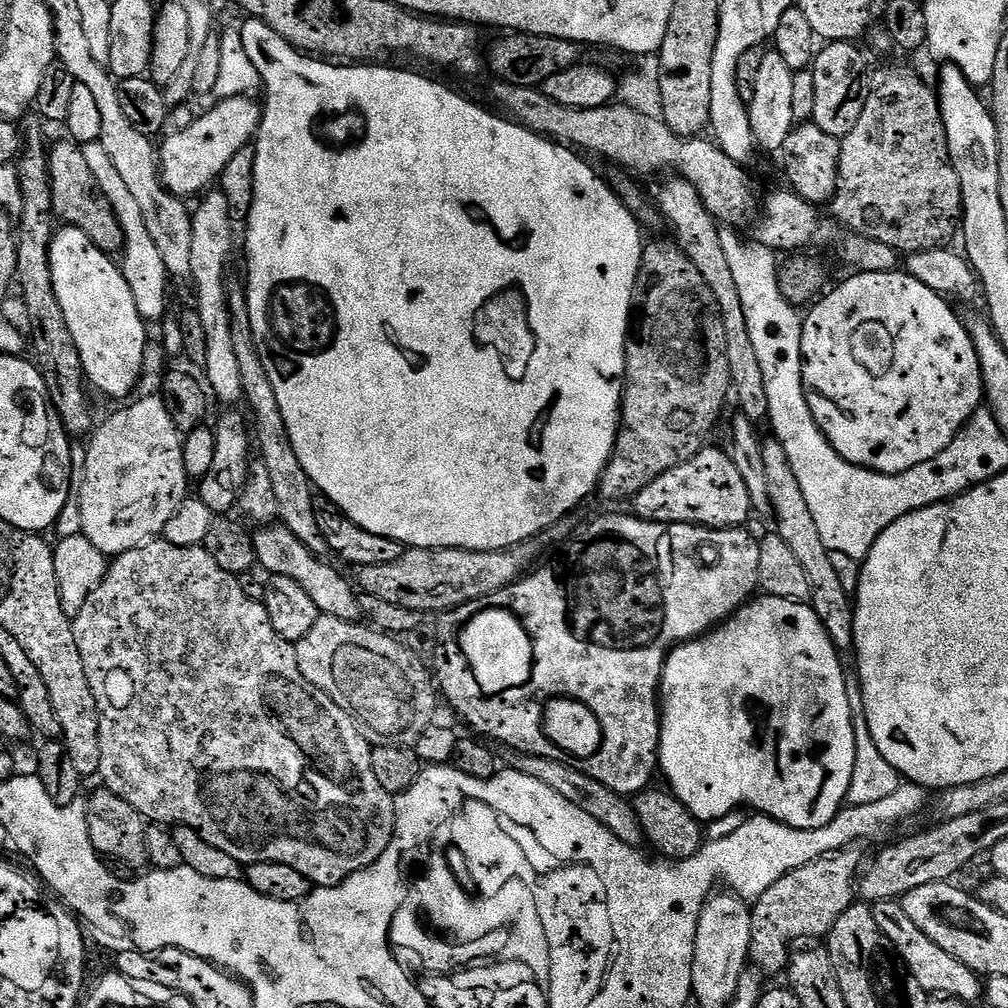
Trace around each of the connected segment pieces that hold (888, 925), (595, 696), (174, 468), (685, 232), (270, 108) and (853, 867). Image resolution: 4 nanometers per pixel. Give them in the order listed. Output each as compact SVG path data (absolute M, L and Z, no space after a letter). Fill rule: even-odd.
M883 900L871 905L871 909L878 926L882 929L882 934L890 938L890 942L904 960L904 965L908 967L910 974L914 974L914 978L918 978L918 986L922 986L924 992L963 1000L968 1006L972 1006L979 996L981 999L985 995L986 988L981 977L977 976L974 970L970 970L970 966L962 966L958 958L946 954L946 950L930 942L930 938L926 938L926 934L922 934L922 930L918 930L913 919L906 914L906 910L902 910L900 900Z
M628 512L626 514L608 514L596 519L581 530L577 540L571 539L563 545L563 548L565 547L564 553L556 557L548 568L538 569L539 567L537 567L535 571L517 580L509 588L498 590L493 596L490 596L490 602L496 606L496 614L502 616L498 622L516 622L516 626L520 626L522 632L526 634L526 642L530 648L526 678L514 686L502 688L500 694L496 694L496 696L484 696L484 692L478 687L460 688L460 678L456 674L439 675L437 673L434 680L443 699L444 696L448 699L449 706L476 731L473 733L479 734L489 741L497 740L498 743L513 748L511 751L516 754L541 756L542 758L550 758L554 762L563 762L565 766L577 766L582 770L582 774L590 774L590 778L602 782L602 786L610 786L610 790L614 790L619 796L635 797L637 792L644 791L653 783L652 775L657 775L658 772L660 762L660 679L664 673L664 664L668 660L668 653L676 645L703 636L705 632L715 628L717 624L723 624L736 609L747 604L757 595L760 586L758 578L760 541L755 535L752 537L750 533L744 531L748 530L740 526L728 528L728 536L724 536L724 528L710 528L702 524L658 523L656 520L644 520ZM564 689L568 689L572 695L580 696L582 700L587 700L588 704L592 705L590 714L593 715L597 731L600 733L600 745L592 756L582 755L577 758L574 755L566 755L558 746L554 745L554 742L550 742L550 738L546 734L544 711L550 702L550 697L560 696L560 692L564 692Z
M156 394L156 396L144 396L141 400L133 399L131 402L133 404L125 403L123 406L125 408L120 408L117 410L113 416L108 416L104 420L104 425L97 427L95 431L91 433L90 439L87 441L88 444L88 453L84 456L84 473L79 473L78 476L78 495L80 498L80 505L82 506L82 534L86 537L90 542L94 542L94 546L98 546L98 550L102 550L104 555L109 558L115 558L121 556L126 550L134 550L135 548L141 547L148 543L149 540L159 537L161 533L164 531L164 527L166 526L166 522L170 522L170 518L174 518L174 514L184 505L184 501L189 499L190 492L188 492L188 483L190 483L190 477L188 475L188 471L186 470L186 466L184 465L184 436L182 435L179 428L176 427L176 423L174 422L174 418L170 414L170 410L168 409L168 403L164 400L163 395Z
M668 178L660 188L654 204L661 217L672 223L678 243L684 253L698 266L706 286L718 298L718 310L722 310L722 327L726 330L726 359L730 362L730 378L734 400L740 403L739 411L746 418L757 422L768 419L768 399L766 398L766 381L762 378L762 366L758 366L758 353L754 351L754 342L750 339L750 330L746 326L746 313L742 311L742 298L738 294L738 285L734 283L730 265L726 263L726 250L722 250L720 237L721 225L712 217L710 210L702 202L698 190L689 180Z
M248 18L248 19L245 19L245 20L244 20L244 21L243 21L243 22L244 22L244 23L245 23L245 24L244 24L244 25L242 25L242 26L241 26L241 28L240 28L240 44L239 44L239 47L240 47L240 48L241 48L241 49L242 49L242 51L244 51L244 53L245 53L245 54L246 54L246 58L250 58L250 62L251 62L251 63L252 63L252 65L253 65L253 66L254 66L254 70L258 70L258 74L259 74L259 75L260 75L260 78L261 78L261 81L262 81L262 88L263 88L263 91L264 91L264 92L265 92L265 93L266 93L266 92L267 92L267 91L268 91L268 97L266 97L266 98L265 98L265 97L263 97L263 100L262 100L262 115L261 115L261 118L260 118L260 131L259 131L259 132L257 132L257 133L256 133L256 135L255 135L255 137L254 137L254 147L255 147L255 149L256 149L256 161L255 161L255 162L254 162L254 206L250 206L250 210L249 210L249 211L248 211L248 214L247 214L247 217L246 217L246 223L248 223L248 233L246 233L246 234L245 234L245 236L244 236L244 256L245 256L245 258L246 258L246 259L248 259L248 284L247 284L247 280L246 280L246 291L247 291L247 294L248 294L248 313L249 313L249 314L250 314L250 326L251 326L251 327L252 327L252 333L253 333L253 334L254 334L254 338L255 338L255 339L256 339L256 343L257 343L257 344L259 344L259 345L260 345L260 347L261 347L261 350L260 350L260 353L261 353L261 354L262 354L262 358L263 358L263 359L264 359L264 365L265 365L265 366L266 366L266 374L270 374L270 382L271 382L271 383L272 383L272 385L273 385L273 386L274 386L274 394L278 394L278 406L282 406L282 418L286 418L286 430L290 430L290 442L294 442L294 454L298 454L298 462L302 462L302 470L306 470L306 474L307 474L307 475L308 475L308 477L310 477L310 479L311 479L311 480L312 480L312 482L313 482L313 485L314 485L314 488L315 488L315 491L316 491L316 492L317 492L317 493L319 493L319 495L321 495L321 496L325 496L325 498L327 498L327 499L328 499L328 500L329 500L329 501L330 501L330 502L334 502L334 503L335 503L335 504L336 504L336 505L338 505L338 507L339 507L339 508L341 508L341 509L342 509L342 510L343 510L343 511L344 511L344 513L345 513L345 514L347 514L347 516L348 516L348 517L349 517L349 518L351 518L351 519L352 519L352 521L354 521L354 522L355 522L355 523L356 523L356 524L357 524L357 525L358 525L358 526L362 526L362 530L370 530L370 534L378 534L378 535L379 535L379 536L385 536L385 537L386 537L386 538L394 538L394 539L395 539L395 540L397 540L397 541L398 541L398 542L402 542L402 543L403 543L403 544L404 544L404 545L405 545L405 546L407 546L407 547L409 547L409 548L465 548L465 549L466 549L466 550L482 550L482 551L483 551L483 552L489 552L489 551L490 551L490 550L502 550L502 549L503 549L503 548L512 548L512 547L514 547L514 545L515 545L515 544L524 544L524 543L525 543L525 542L528 542L528 539L530 539L530 540L529 540L529 541L531 541L531 540L532 540L532 539L533 539L533 538L536 538L536 537L539 537L539 536L540 536L540 535L541 535L541 533L543 533L543 532L544 532L544 531L545 531L545 530L547 530L547 529L549 529L549 528L551 528L551 527L553 527L553 526L556 526L556 525L559 525L559 524L560 524L560 523L561 523L561 521L563 521L563 520L560 520L560 519L562 519L562 518L563 518L563 516L568 516L568 515L570 515L570 514L571 514L571 512L572 512L572 511L574 511L574 510L575 510L575 508L576 508L576 507L578 507L578 506L579 506L579 504L580 504L580 503L582 503L582 502L583 502L583 500L584 500L584 499L586 499L586 498L587 498L587 496L588 496L588 495L590 495L590 494L591 494L591 492L592 492L592 491L594 491L594 492L596 492L596 491L597 491L597 489L599 489L599 487L600 487L600 479L601 479L601 478L603 478L603 477L604 477L604 471L605 471L605 470L606 470L606 466L607 466L607 465L608 465L608 463L609 463L609 462L610 462L610 458L611 458L611 457L612 457L612 451L613 451L613 450L614 450L614 446L615 446L615 445L616 445L616 435L617 435L617 434L618 434L618 433L620 433L620 407L621 407L621 405L622 405L622 404L623 404L623 402L624 402L624 382L625 382L625 379L626 379L626 377L627 377L627 375L628 375L628 367L627 367L627 366L626 366L626 350L627 350L627 349L628 349L628 338L629 338L629 335L630 335L630 321L631 321L631 320L632 320L632 319L633 319L633 316L634 316L634 297L635 297L635 294L636 294L636 281L637 281L637 280L639 280L639 279L640 279L640 259L641 259L641 258L642 258L642 254L643 254L643 253L644 253L644 246L645 246L645 243L646 243L646 240L645 240L645 237L644 237L644 238L642 238L642 237L640 237L640 228L642 228L642 224L641 224L641 221L639 221L639 220L637 220L637 218L636 218L636 215L635 215L635 214L634 214L634 213L633 213L633 212L632 212L632 211L631 211L631 210L630 210L630 209L628 209L628 208L627 208L627 207L626 207L626 205L625 205L625 204L624 204L624 203L622 203L622 202L621 202L621 200L620 200L620 197L619 197L619 196L617 196L617 195L616 195L616 189L615 189L615 188L613 188L613 187L612 187L612 185L611 185L611 183L609 183L609 181L608 181L608 180L607 180L607 179L605 179L605 180L603 180L603 178L602 178L602 177L600 177L600 176L599 176L599 174L598 174L598 173L596 173L596 172L595 172L595 170L594 170L594 169L592 169L592 168L591 168L591 166L590 166L590 165L588 165L588 164L587 164L587 162L586 162L586 161L584 161L584 160L583 160L583 158L584 158L584 159L585 159L585 157L584 157L584 156L583 156L583 155L581 155L581 153L580 153L580 152L579 152L579 151L576 151L576 150L573 150L573 149L572 149L572 148L571 148L571 147L568 147L568 146L565 146L565 145L563 145L563 144L561 144L561 143L559 143L559 142L557 142L557 141L555 141L555 140L549 140L549 139L548 139L548 137L547 137L547 136L540 136L540 135L538 135L538 133L536 133L536 132L531 132L531 130L530 130L530 129L529 129L529 128L524 128L524 127L523 127L523 126L521 126L521 124L518 124L518 123L515 123L515 122L513 122L513 121L512 121L512 120L511 120L511 119L508 119L508 118L505 118L505 117L504 117L504 116L503 116L503 115L500 115L500 114L497 114L497 113L496 113L496 112L495 112L495 111L492 111L492 112L493 112L493 113L492 113L492 112L487 112L487 110L486 110L486 109L484 109L484 108L479 108L479 106L478 106L478 105L476 105L476 104L471 104L471 102L470 102L470 101L468 101L468 100L467 100L467 98L466 98L466 97L464 97L464 96L459 96L459 94L458 94L458 93L456 93L456 92L451 92L451 90L450 90L450 89L448 89L448 88L443 88L443 86L442 86L442 85L440 85L440 84L435 84L435 82L434 82L434 81L432 81L432 80L427 80L427 78L426 78L426 77L424 77L424 76L419 76L419 74L418 74L418 73L416 73L416 72L403 72L403 70L402 70L402 69L400 69L400 68L380 68L380 67L384 67L384 66L345 66L345 65L344 65L344 64L343 64L343 63L340 63L340 62L329 62L329 61L328 61L328 60L327 60L327 59L324 59L324 58L317 58L317 57L316 57L316 56L315 56L315 55L312 55L312 54L305 54L305 53L303 53L303 52L301 52L301 51L300 51L300 49L298 49L298 48L293 48L293 46L292 46L292 44L291 44L291 43L290 43L290 42L286 42L286 38L282 38L282 34L278 34L278 33L277 33L277 32L275 32L275 31L274 31L274 30L270 30L270 26L266 26L266 22L262 22L262 21L261 21L261 20L253 20L253 19L251 19L251 18Z
M855 847L831 852L798 870L790 870L752 908L752 950L750 960L765 973L783 973L790 963L790 949L795 940L816 942L827 937L834 922L857 899L858 873L861 871L860 856Z

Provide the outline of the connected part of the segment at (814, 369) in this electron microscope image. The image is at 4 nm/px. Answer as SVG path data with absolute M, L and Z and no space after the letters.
M907 271L895 272L856 272L849 280L844 280L836 289L825 291L807 309L802 326L802 378L804 391L808 394L808 405L826 438L834 450L851 464L860 468L869 468L872 472L882 474L898 474L910 470L914 466L922 466L922 462L930 462L954 442L956 435L964 429L964 423L985 403L984 378L972 334L967 323L960 321L960 316L951 308L945 297L939 292L930 290L930 286L922 286L918 278L909 276Z

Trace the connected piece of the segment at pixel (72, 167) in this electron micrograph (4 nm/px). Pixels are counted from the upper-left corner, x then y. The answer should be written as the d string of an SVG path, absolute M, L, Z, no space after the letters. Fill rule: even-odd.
M64 138L61 144L52 144L48 158L48 169L52 175L52 210L57 221L67 227L80 228L98 250L109 254L124 251L124 231L110 206L110 202L97 186L94 173L86 162L86 154L81 145Z

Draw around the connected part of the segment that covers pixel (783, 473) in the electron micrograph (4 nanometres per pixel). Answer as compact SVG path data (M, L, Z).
M775 438L765 439L762 443L762 458L766 465L766 479L770 489L771 513L776 516L775 535L790 546L790 551L798 557L802 570L806 570L806 578L812 587L810 607L818 614L830 642L841 654L851 653L854 648L854 600L844 589L844 580L836 569L837 561L829 552L826 542L822 542L822 534L818 534L818 526L810 514L810 505L802 495L802 486L798 486L798 478L794 474L794 466L790 466L790 458L786 458L786 450Z

